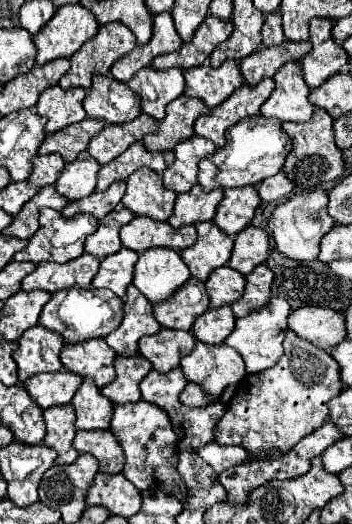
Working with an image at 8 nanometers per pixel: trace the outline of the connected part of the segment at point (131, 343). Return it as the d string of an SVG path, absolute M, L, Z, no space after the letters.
M133 284L127 288L127 300L125 300L125 308L123 308L123 312L125 312L123 322L115 332L111 332L105 338L107 344L119 356L135 356L139 338L145 336L145 334L155 334L155 332L161 330L159 322L151 314L151 304L147 304L145 312L135 310L135 300L141 298L141 296L143 294Z

